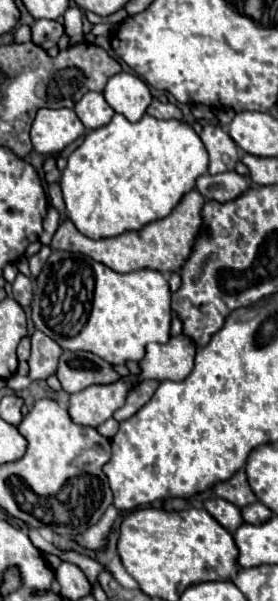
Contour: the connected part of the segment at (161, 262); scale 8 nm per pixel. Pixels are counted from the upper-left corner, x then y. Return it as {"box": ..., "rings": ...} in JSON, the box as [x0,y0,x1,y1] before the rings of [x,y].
{"box":[51,189,205,273],"rings":[[[193,189],[187,195],[183,195],[183,199],[177,203],[177,207],[165,219],[151,221],[137,231],[125,231],[121,235],[103,237],[103,239],[91,239],[91,237],[79,233],[77,227],[67,219],[67,221],[61,221],[59,229],[55,231],[55,235],[51,239],[51,247],[89,255],[91,259],[107,265],[109,269],[113,269],[117,273],[131,273],[137,269],[155,269],[161,273],[179,271],[191,253],[197,233],[203,231],[203,225],[201,225],[203,223],[201,221],[203,203],[205,203],[205,197],[197,189]]]}

